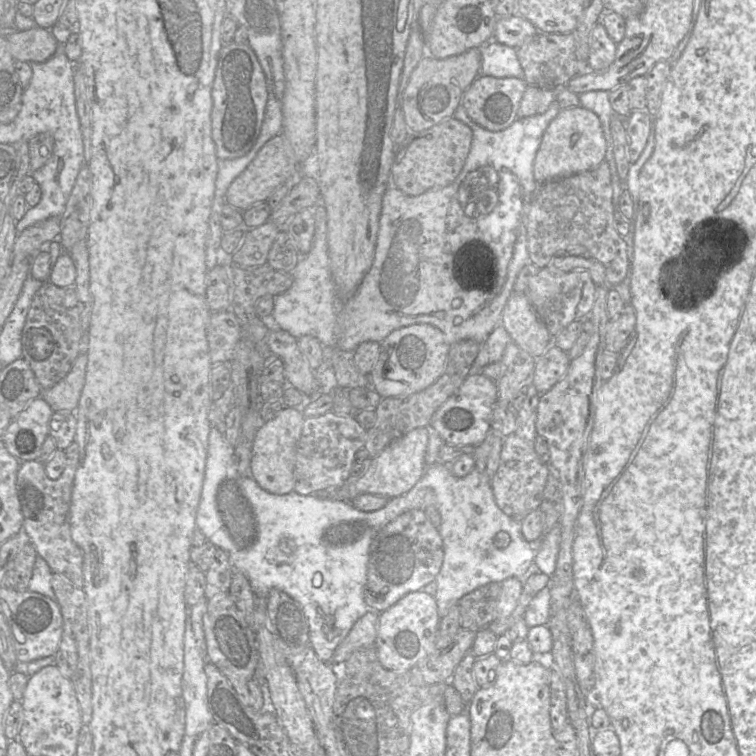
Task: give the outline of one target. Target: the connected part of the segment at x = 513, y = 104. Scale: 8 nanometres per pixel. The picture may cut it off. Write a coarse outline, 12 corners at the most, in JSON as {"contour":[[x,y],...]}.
{"contour":[[479,75],[461,104],[501,131],[518,118],[523,78]]}

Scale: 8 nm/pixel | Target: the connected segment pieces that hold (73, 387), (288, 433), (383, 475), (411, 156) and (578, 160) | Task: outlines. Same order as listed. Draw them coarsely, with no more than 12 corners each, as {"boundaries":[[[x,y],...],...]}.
{"boundaries":[[[87,354],[40,397],[54,412],[75,412],[85,384]],[[285,407],[257,432],[252,478],[266,491],[295,488],[305,416]],[[428,427],[415,428],[372,458],[362,477],[333,491],[389,499],[415,486],[426,469]],[[451,117],[395,146],[390,185],[409,196],[451,184],[473,132]],[[562,109],[544,132],[537,183],[605,161],[599,117]]]}

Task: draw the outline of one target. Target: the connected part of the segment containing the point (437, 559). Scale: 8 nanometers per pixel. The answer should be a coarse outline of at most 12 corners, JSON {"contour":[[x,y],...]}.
{"contour":[[421,509],[372,541],[364,586],[383,612],[436,579],[443,540]]}

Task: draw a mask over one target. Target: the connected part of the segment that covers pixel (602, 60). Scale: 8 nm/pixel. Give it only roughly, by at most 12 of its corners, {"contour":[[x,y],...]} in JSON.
{"contour":[[599,22],[589,37],[588,67],[607,69],[617,44]]}

